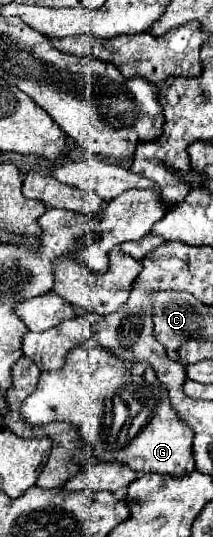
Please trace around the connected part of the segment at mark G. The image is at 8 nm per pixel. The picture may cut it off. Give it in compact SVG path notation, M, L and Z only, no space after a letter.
M94 339L74 347L66 355L66 363L58 371L42 371L34 393L22 405L22 419L34 425L48 425L54 421L68 421L80 429L84 449L76 453L84 467L92 461L120 461L130 465L138 475L160 473L160 475L188 475L194 471L192 457L192 427L178 417L172 409L166 387L154 375L154 369L142 361L124 361L106 351Z

